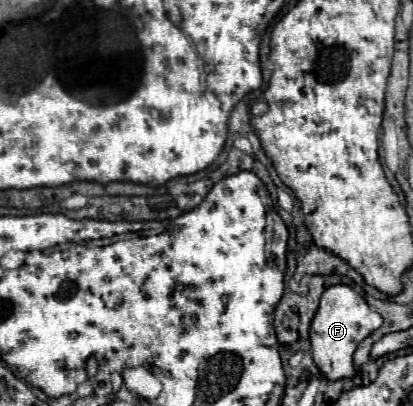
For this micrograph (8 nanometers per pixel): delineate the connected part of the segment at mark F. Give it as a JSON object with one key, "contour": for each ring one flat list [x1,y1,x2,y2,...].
{"contour":[[350,286,326,288,311,322,309,337,312,344,312,358,320,368,320,372,330,380,352,378,356,374,356,368,352,364,354,350,370,332,374,332,382,324,383,319,380,314,374,308,370,308,366,300]]}

